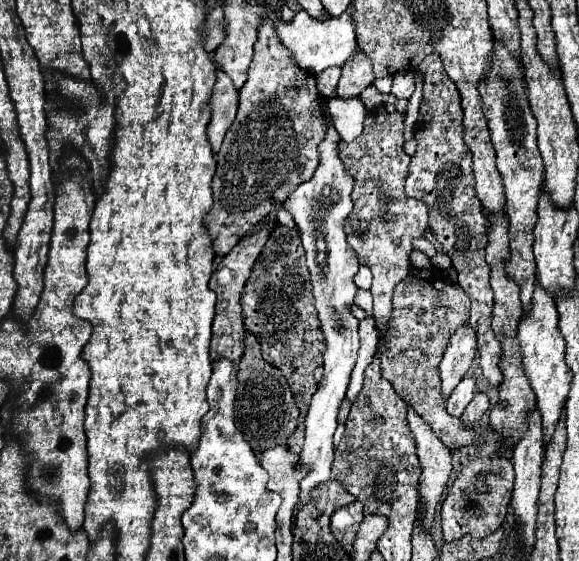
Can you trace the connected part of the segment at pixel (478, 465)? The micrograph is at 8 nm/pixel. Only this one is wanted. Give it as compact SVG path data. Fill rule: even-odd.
M503 456L471 460L457 474L457 480L447 488L445 500L441 504L443 540L455 542L465 534L471 534L475 538L485 538L485 536L493 534L497 528L501 528L501 524L505 522L505 516L507 516L507 506L511 502L513 480L515 480L513 464L511 464L511 460L507 460ZM479 474L485 474L485 478L487 478L487 490L485 492L477 492L477 488L475 488Z

